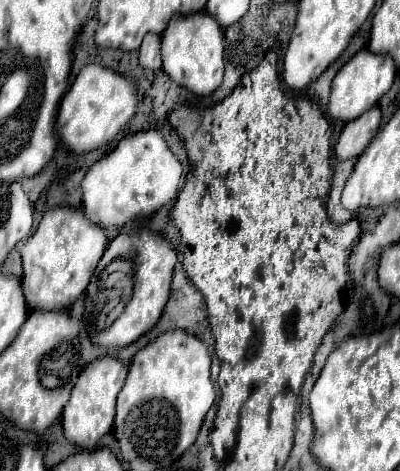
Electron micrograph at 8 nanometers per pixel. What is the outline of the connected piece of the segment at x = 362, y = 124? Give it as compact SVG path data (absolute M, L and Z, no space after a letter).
M379 107L369 109L369 113L363 113L361 117L357 117L357 121L349 121L335 145L335 157L339 161L359 157L363 149L369 145L369 141L375 137L375 133L379 131L379 125L381 125Z

